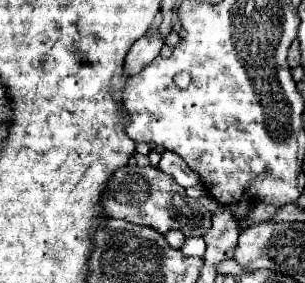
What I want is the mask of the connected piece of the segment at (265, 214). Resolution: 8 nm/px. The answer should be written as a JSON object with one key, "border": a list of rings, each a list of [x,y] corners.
{"border":[[[257,203],[257,205],[251,209],[249,217],[245,217],[245,219],[239,221],[239,231],[245,231],[245,227],[251,227],[253,223],[271,219],[271,217],[277,215],[281,209],[283,209],[283,205],[281,205],[281,207],[273,207],[273,205],[267,205],[267,203]]]}

